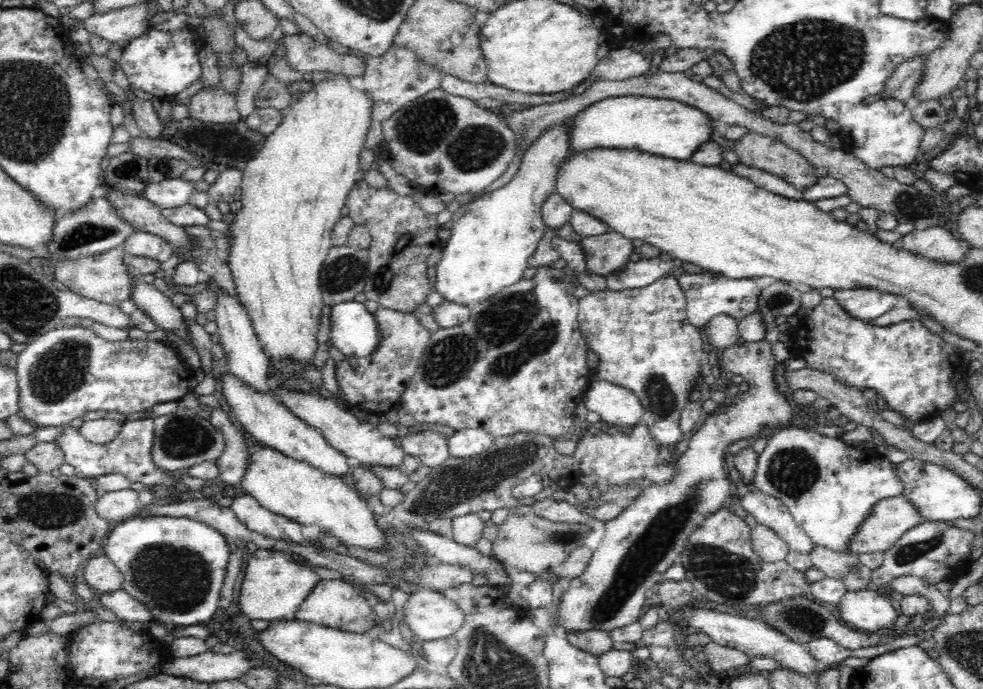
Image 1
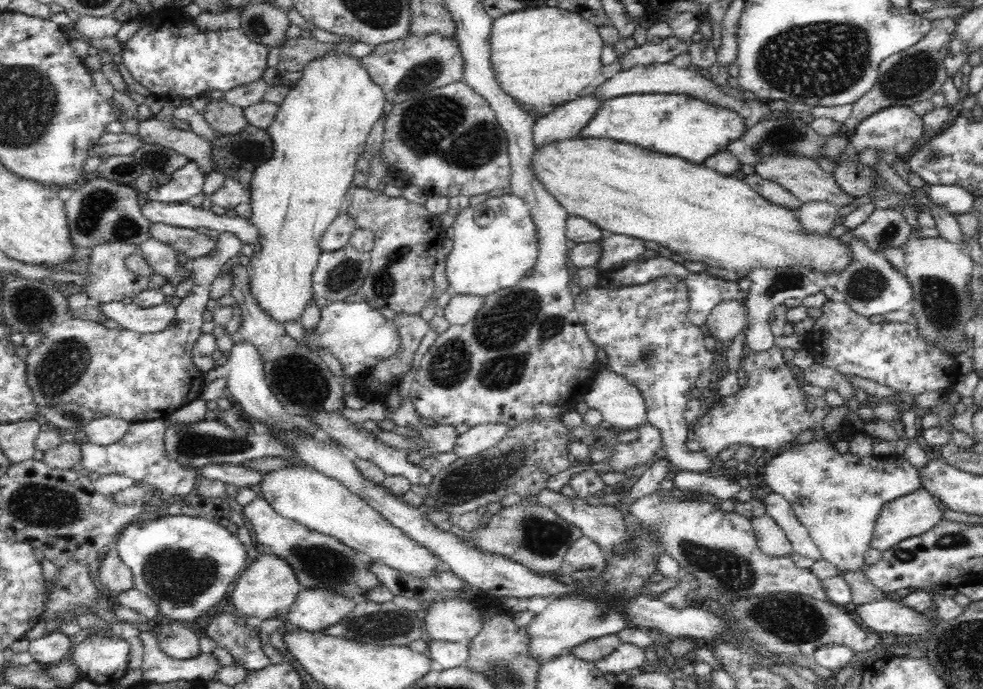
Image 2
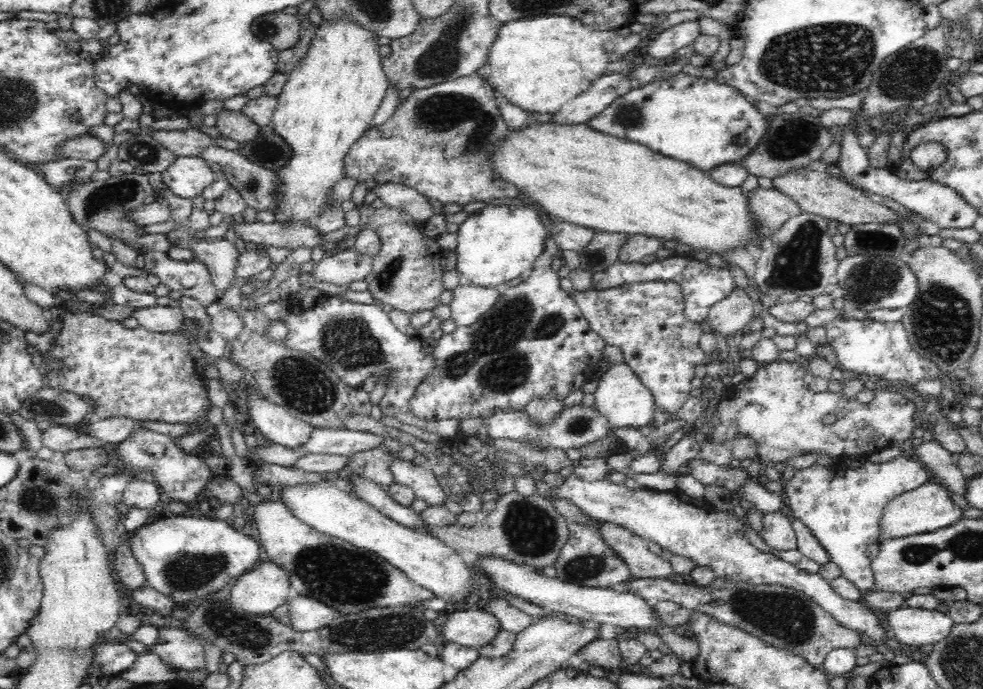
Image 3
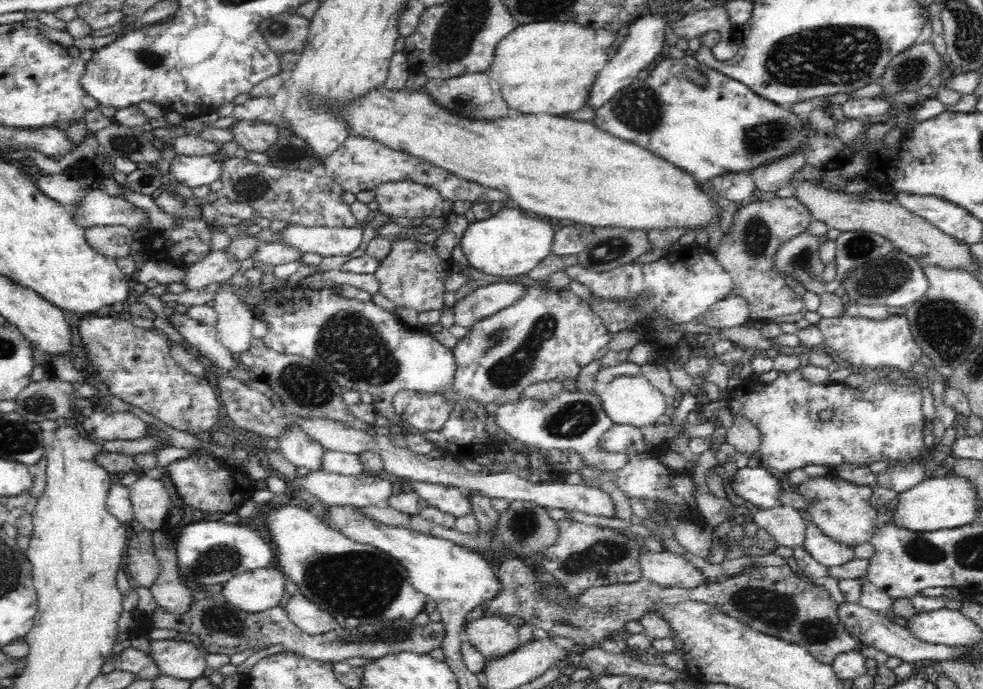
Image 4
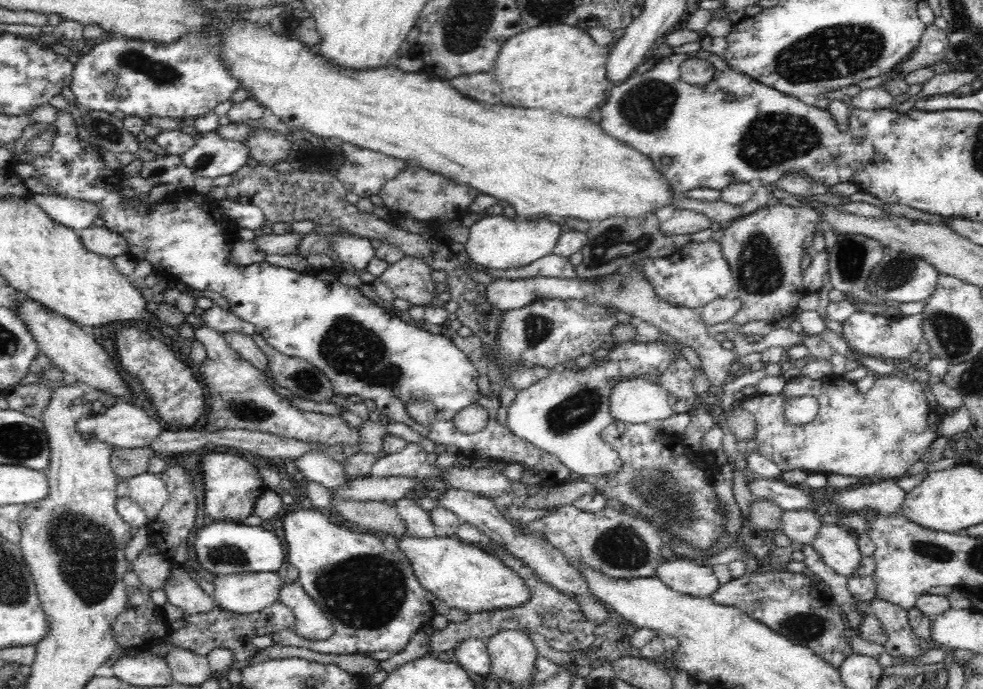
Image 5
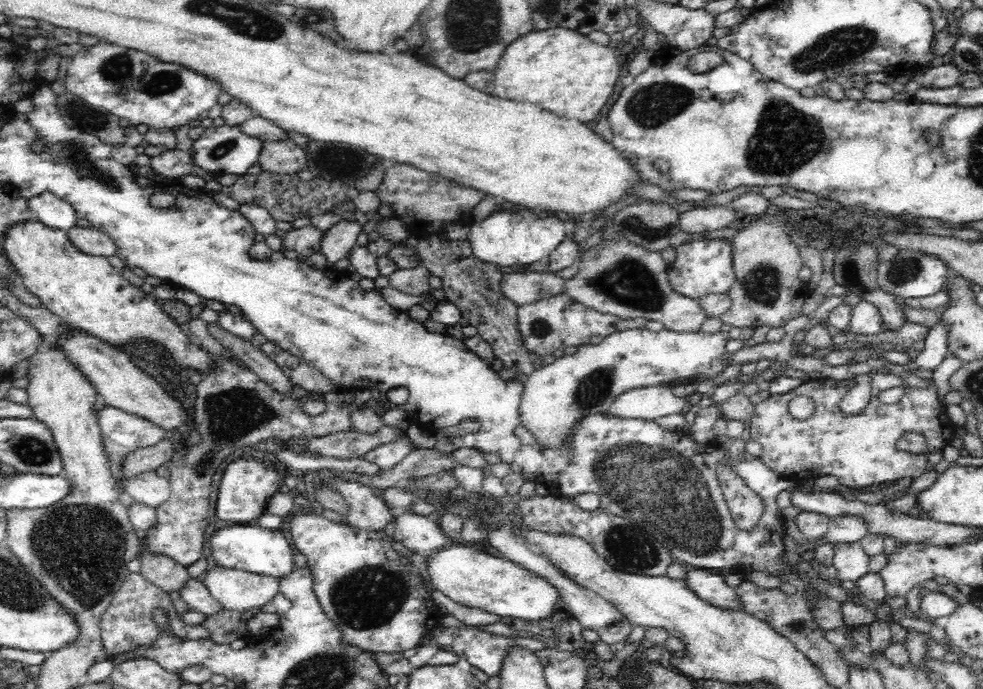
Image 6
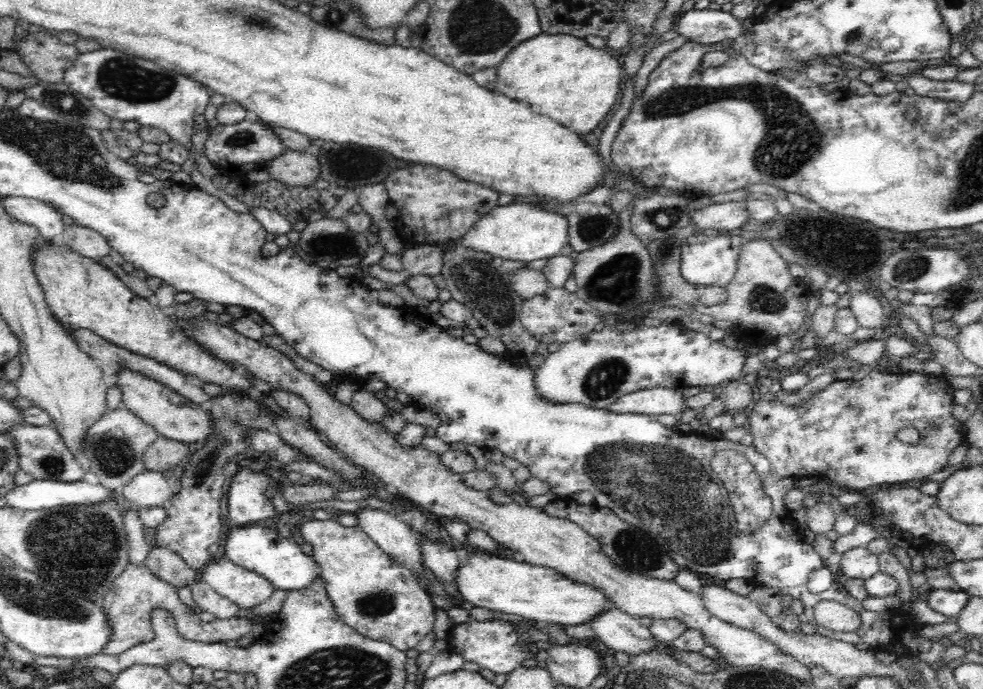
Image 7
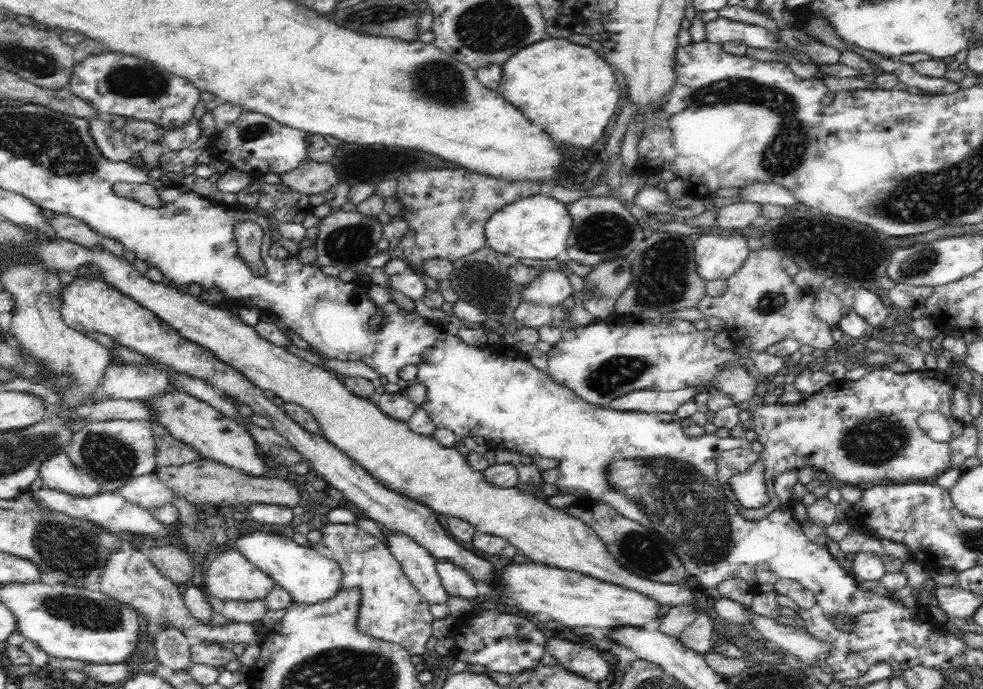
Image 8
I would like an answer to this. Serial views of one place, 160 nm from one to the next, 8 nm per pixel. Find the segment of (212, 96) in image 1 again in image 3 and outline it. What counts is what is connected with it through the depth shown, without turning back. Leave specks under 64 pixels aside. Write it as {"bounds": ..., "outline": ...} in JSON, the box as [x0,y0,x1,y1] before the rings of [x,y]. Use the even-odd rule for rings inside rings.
{"bounds":[216,111,260,143],"outline":[[[221,111],[217,116],[216,127],[222,137],[231,138],[239,143],[254,141],[260,133],[258,125],[241,111]]]}

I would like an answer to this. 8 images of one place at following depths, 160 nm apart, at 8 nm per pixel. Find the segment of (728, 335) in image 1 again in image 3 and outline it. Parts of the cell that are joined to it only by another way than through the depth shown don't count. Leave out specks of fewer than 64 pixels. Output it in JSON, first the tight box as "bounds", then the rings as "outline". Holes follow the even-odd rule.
{"bounds":[705,286,754,336],"outline":[[[735,286],[726,298],[710,308],[705,319],[706,326],[712,333],[718,332],[722,336],[742,331],[754,318],[754,303],[744,288]]]}

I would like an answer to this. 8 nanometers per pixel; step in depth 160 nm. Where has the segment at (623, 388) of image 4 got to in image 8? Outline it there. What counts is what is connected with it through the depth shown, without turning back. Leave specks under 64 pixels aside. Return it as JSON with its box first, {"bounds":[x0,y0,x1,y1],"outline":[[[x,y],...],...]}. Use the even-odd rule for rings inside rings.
{"bounds":[608,387,694,414],"outline":[[[686,387],[668,392],[634,390],[624,396],[615,398],[608,404],[608,407],[612,410],[638,411],[653,414],[658,412],[674,413],[694,396],[694,387]]]}

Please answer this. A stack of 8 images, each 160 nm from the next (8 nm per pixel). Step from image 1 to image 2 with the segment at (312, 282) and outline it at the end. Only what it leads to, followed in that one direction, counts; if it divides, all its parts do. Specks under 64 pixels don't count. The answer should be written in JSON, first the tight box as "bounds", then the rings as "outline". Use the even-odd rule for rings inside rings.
{"bounds":[247,55,385,324],"outline":[[[324,55],[302,68],[303,75],[293,88],[286,88],[276,119],[267,128],[272,141],[269,157],[257,163],[250,175],[249,203],[252,215],[247,218],[258,231],[260,248],[250,257],[252,276],[250,292],[260,308],[278,324],[299,321],[308,302],[315,296],[312,276],[320,256],[320,238],[339,215],[345,194],[352,185],[356,162],[366,153],[368,134],[383,114],[385,94],[373,81],[365,65],[352,56]]]}

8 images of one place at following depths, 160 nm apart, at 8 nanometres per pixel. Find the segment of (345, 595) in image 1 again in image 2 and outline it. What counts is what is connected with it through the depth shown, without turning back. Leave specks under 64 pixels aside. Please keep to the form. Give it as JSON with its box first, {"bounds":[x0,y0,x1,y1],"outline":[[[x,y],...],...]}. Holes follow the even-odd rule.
{"bounds":[285,590,357,631],"outline":[[[304,590],[298,594],[285,622],[307,631],[322,631],[355,610],[357,603],[328,590]]]}

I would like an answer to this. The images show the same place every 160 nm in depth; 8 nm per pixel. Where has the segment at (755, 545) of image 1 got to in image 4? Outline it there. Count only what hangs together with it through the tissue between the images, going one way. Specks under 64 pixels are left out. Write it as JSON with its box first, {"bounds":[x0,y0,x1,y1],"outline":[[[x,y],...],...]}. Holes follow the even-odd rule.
{"bounds":[753,505,806,548],"outline":[[[780,505],[774,508],[754,508],[753,520],[776,541],[778,546],[798,548],[806,539],[806,520],[795,508]]]}

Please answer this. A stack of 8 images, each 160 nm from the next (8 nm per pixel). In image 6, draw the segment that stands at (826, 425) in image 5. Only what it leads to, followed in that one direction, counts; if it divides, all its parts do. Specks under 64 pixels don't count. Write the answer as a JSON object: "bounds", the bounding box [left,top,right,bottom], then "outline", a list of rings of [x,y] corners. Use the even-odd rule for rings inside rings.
{"bounds":[750,373,956,491],"outline":[[[877,373],[873,376],[874,387],[871,392],[870,402],[858,414],[845,415],[841,409],[841,402],[846,393],[856,381],[854,379],[834,381],[829,377],[817,379],[804,379],[800,386],[789,390],[786,394],[770,395],[762,402],[754,405],[750,414],[751,440],[762,445],[761,459],[765,466],[782,477],[798,476],[808,479],[817,479],[826,474],[838,477],[840,488],[854,489],[856,491],[872,489],[872,484],[894,482],[904,477],[916,479],[922,476],[928,468],[928,456],[914,455],[904,450],[899,450],[898,440],[908,434],[917,432],[926,439],[930,452],[943,452],[944,447],[955,442],[956,428],[948,414],[946,407],[938,400],[936,386],[926,388],[906,387],[902,379],[892,373]],[[796,395],[814,395],[817,406],[814,414],[806,420],[794,420],[788,412],[787,406]]]}

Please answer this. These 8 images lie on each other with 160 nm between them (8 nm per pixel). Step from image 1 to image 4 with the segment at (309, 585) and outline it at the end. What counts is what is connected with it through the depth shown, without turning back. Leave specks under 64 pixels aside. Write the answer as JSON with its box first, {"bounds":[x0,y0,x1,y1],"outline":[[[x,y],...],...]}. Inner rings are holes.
{"bounds":[222,567,286,612],"outline":[[[275,567],[248,571],[224,582],[222,596],[228,604],[244,612],[264,612],[279,606],[286,592],[286,579]]]}

